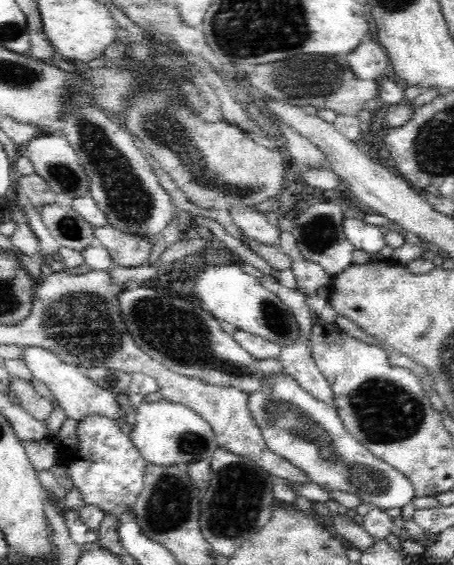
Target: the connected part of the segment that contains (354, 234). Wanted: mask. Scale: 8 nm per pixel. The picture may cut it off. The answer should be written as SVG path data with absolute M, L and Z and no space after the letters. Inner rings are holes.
M346 218L343 228L348 241L366 253L379 253L387 251L385 234L380 232L380 227L367 224L362 219Z

